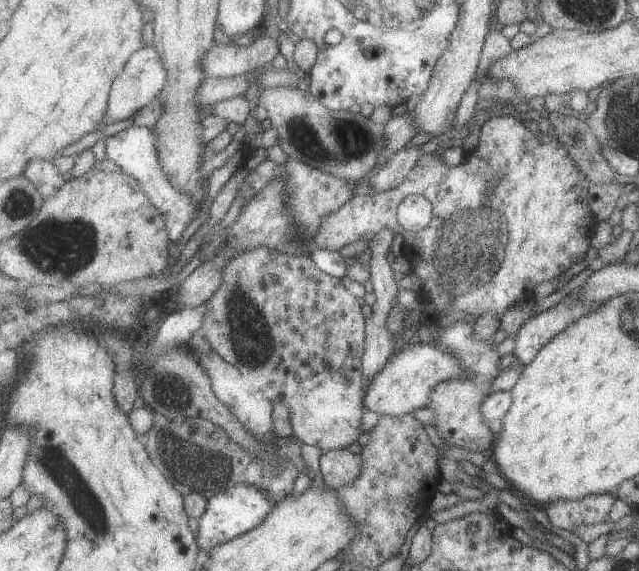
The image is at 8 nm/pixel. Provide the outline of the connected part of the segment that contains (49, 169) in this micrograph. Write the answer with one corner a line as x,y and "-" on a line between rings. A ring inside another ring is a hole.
32,159
24,174
36,185
36,189
42,193
44,199
56,195
65,184
64,177
54,165
53,160

